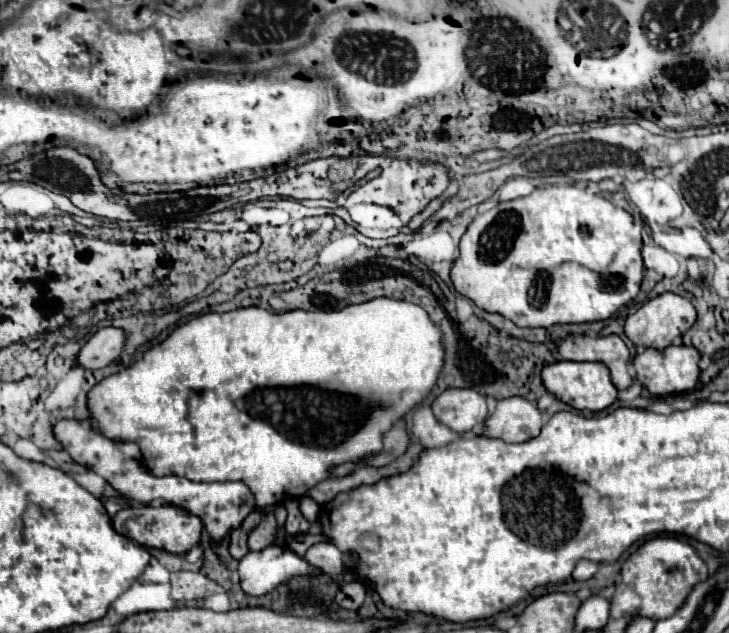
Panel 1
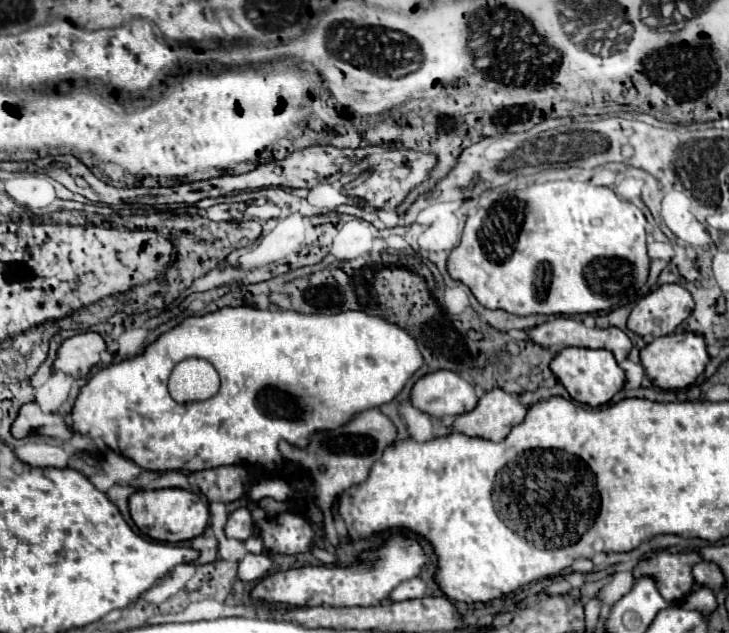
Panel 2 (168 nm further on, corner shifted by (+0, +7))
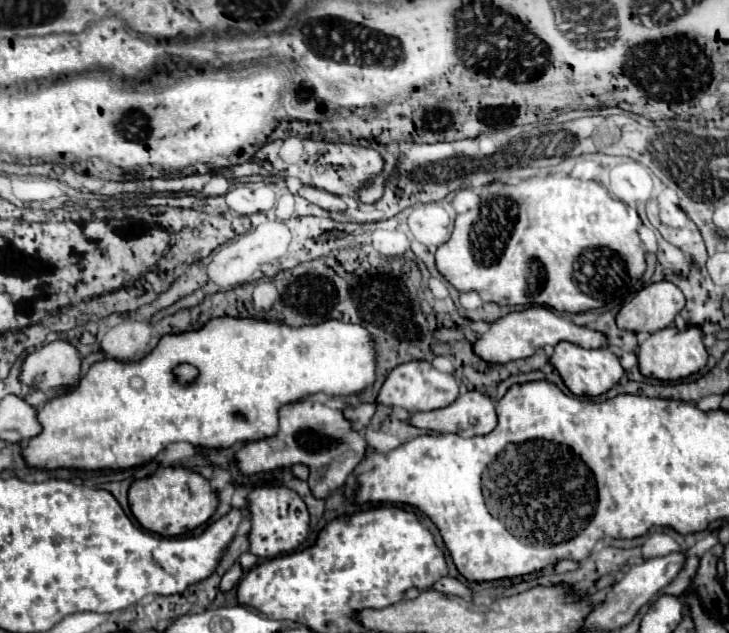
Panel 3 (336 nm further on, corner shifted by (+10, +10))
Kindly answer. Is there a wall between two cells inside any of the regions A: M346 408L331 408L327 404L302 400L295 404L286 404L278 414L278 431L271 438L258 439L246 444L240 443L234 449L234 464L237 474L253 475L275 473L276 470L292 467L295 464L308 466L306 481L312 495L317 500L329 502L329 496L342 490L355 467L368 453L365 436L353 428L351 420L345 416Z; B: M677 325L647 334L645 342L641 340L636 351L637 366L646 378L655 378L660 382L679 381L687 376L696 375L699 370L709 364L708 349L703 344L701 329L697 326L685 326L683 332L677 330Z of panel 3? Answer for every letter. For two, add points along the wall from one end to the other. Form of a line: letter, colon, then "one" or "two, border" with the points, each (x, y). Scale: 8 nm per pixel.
A: one
B: one

